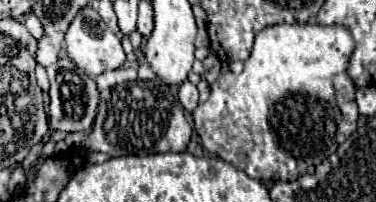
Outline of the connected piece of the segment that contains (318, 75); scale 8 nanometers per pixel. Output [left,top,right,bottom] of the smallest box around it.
[192,24,358,184]

